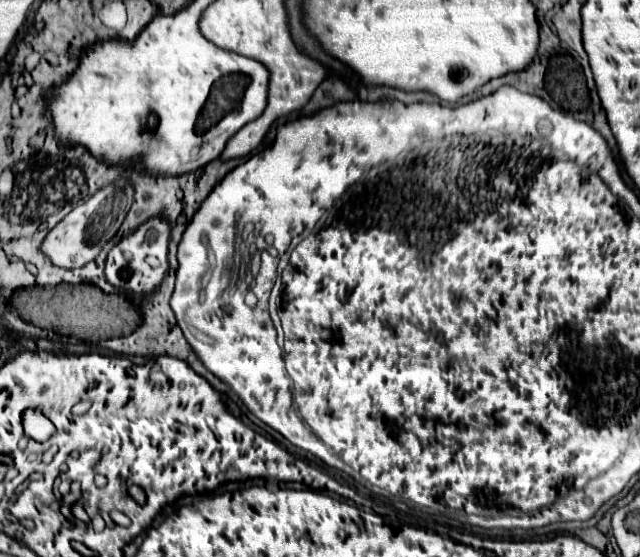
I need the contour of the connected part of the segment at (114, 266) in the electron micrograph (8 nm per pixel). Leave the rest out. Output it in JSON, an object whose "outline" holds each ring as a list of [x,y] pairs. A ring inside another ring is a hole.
{"outline":[[[155,215],[153,219],[147,219],[137,229],[133,229],[129,235],[125,235],[107,255],[105,261],[105,277],[109,283],[113,283],[119,291],[125,291],[133,297],[141,297],[145,293],[151,293],[163,279],[167,271],[167,243],[171,235],[169,219],[163,215]],[[127,269],[129,277],[123,279],[121,271]]]}

